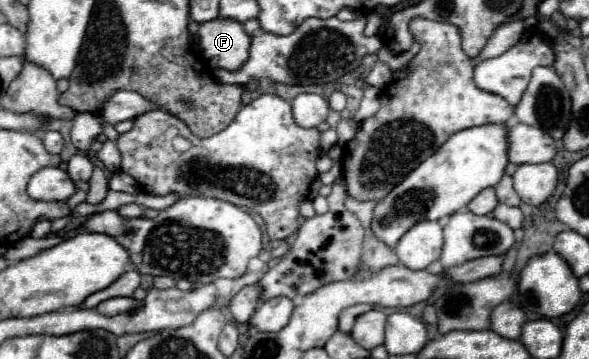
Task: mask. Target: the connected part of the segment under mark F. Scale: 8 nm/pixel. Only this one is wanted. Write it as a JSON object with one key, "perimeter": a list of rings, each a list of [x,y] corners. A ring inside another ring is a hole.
{"perimeter":[[[215,18],[199,26],[203,58],[211,68],[223,68],[235,72],[249,56],[251,36],[243,30],[243,24],[233,18]]]}

